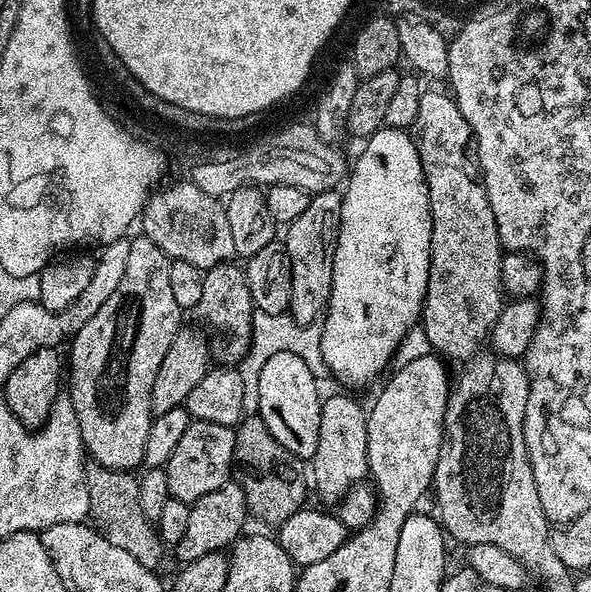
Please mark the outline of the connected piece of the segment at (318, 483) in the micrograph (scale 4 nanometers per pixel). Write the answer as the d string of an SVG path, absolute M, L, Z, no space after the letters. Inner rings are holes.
M335 393L332 397L324 396L322 403L321 427L317 431L317 451L309 458L309 465L311 465L309 477L313 482L314 492L315 489L319 492L321 500L337 503L357 483L368 480L368 410L364 406L362 409L353 398L346 397L343 393Z

